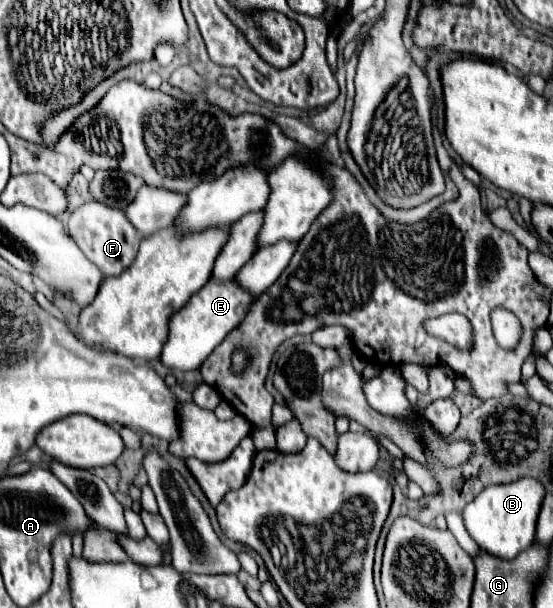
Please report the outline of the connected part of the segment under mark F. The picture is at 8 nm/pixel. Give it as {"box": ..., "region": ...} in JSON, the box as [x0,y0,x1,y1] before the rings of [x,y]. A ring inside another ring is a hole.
{"box":[69,202,139,276],"region":[[[101,202],[83,204],[69,218],[69,234],[77,242],[81,252],[101,270],[103,276],[115,276],[135,262],[139,248],[139,232],[127,220],[123,210],[105,206]]]}

